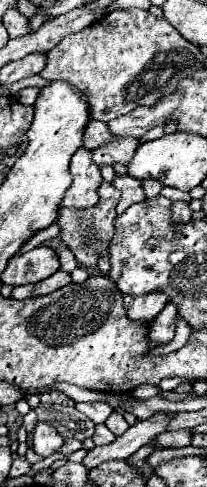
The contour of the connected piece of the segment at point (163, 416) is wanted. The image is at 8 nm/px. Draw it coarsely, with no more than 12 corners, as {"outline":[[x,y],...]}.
{"outline":[[158,411],[136,421],[108,445],[94,447],[82,461],[88,469],[100,461],[128,459],[158,433],[174,413]]}

